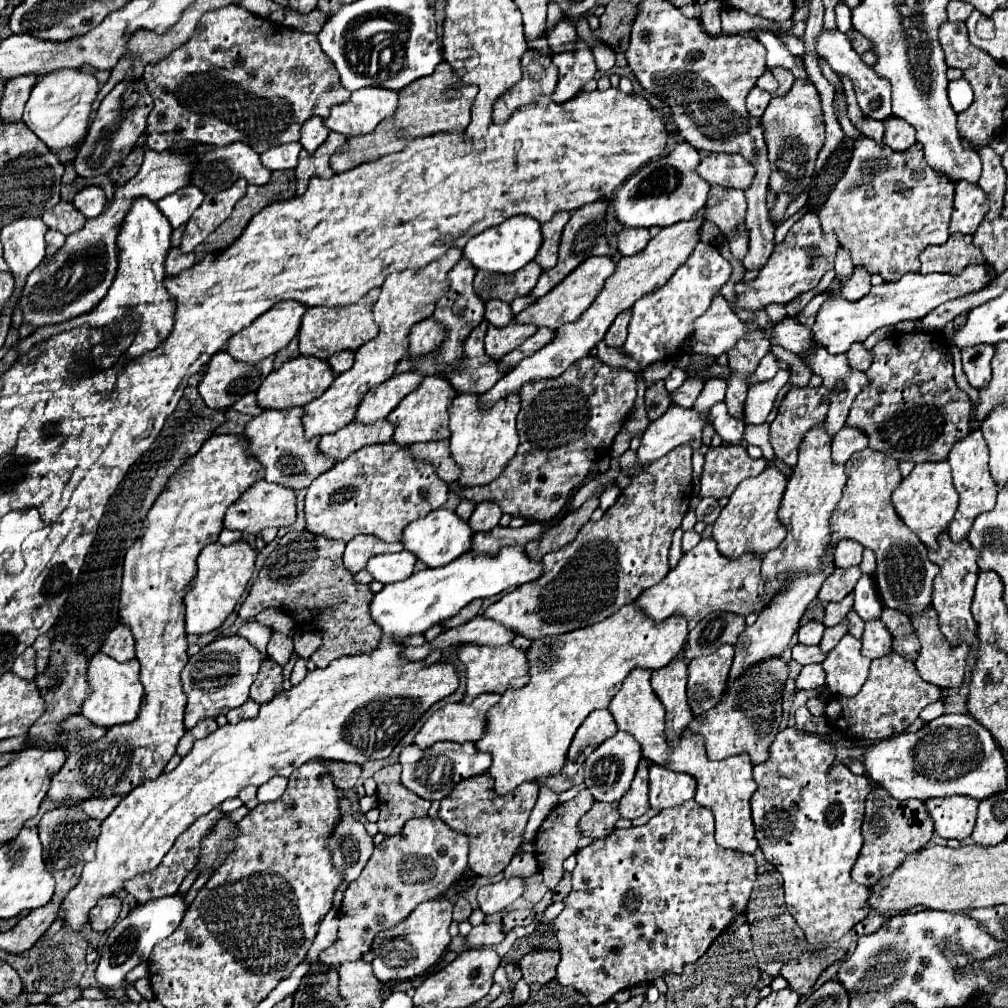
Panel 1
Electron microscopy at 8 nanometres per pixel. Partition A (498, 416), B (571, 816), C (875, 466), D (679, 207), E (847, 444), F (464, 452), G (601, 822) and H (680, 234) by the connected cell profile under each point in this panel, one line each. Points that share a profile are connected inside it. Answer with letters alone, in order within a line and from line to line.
A F
B
C
D
E
G
H

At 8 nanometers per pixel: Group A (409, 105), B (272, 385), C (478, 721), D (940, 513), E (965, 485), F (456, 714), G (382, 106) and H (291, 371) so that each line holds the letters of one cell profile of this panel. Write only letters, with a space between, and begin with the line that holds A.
A
B H
C F
D
E
G

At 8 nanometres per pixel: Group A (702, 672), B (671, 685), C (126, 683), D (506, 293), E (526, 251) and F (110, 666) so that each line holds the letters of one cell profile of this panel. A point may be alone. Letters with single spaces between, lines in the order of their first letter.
A
B
C F
D
E

